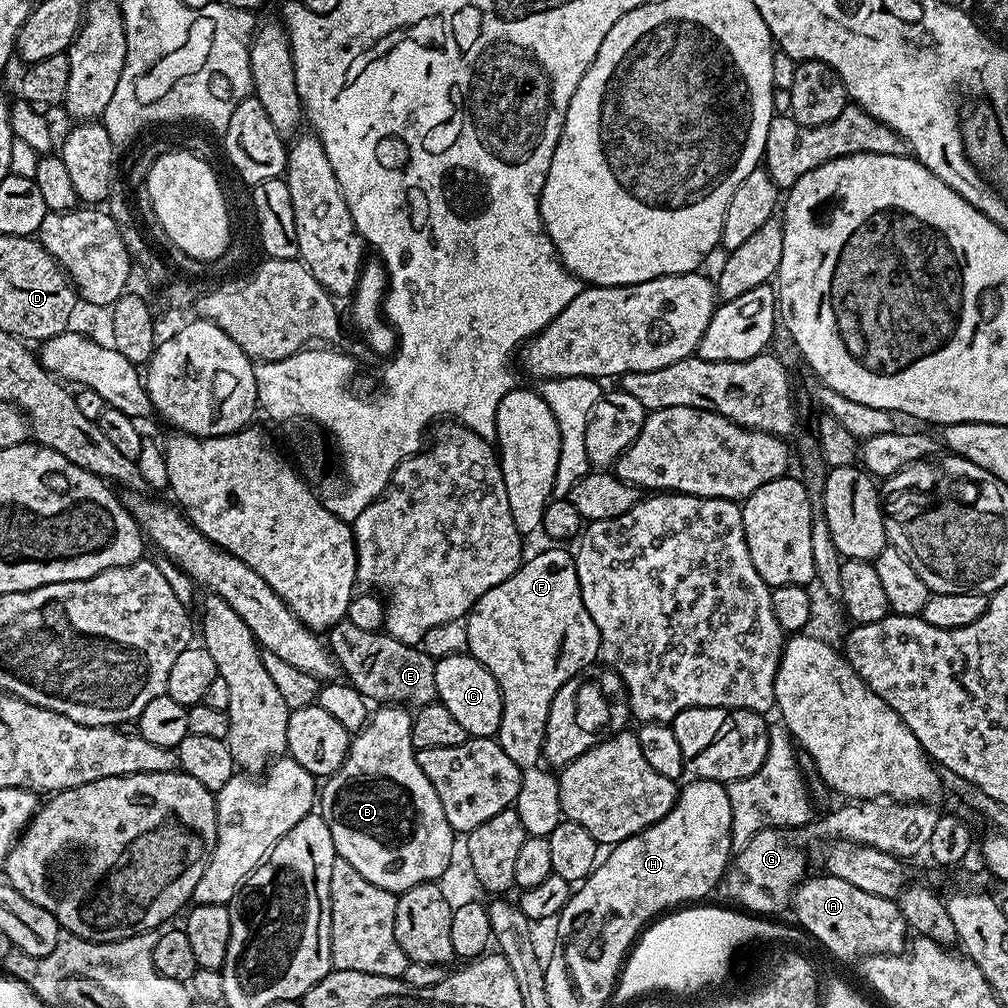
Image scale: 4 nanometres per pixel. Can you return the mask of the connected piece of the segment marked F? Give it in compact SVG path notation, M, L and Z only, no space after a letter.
M548 547L552 548L538 553L537 556L529 555L517 572L510 574L510 578L486 590L486 594L478 598L478 602L466 617L467 651L482 666L486 666L490 674L494 674L504 699L502 722L494 738L521 770L535 768L541 763L546 718L550 718L550 702L554 702L554 694L558 694L558 690L562 690L562 686L570 678L574 678L586 668L593 667L600 655L598 626L594 626L590 610L586 610L586 602L582 602L576 557L569 549L568 552L564 549L567 547Z

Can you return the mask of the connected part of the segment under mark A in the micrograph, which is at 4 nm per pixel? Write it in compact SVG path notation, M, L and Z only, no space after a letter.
M827 874L809 875L796 885L790 901L796 920L825 948L840 960L856 960L870 956L895 956L905 951L910 940L908 923L902 918L896 900L887 900L878 894L866 894L842 878Z

